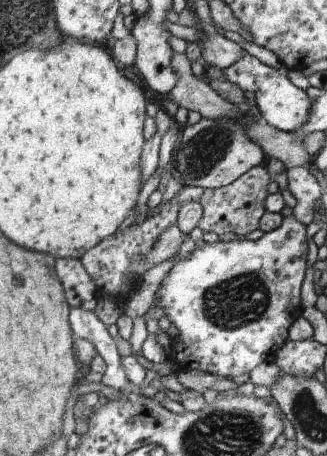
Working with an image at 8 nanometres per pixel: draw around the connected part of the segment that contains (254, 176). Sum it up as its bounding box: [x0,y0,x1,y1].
[199,166,271,238]

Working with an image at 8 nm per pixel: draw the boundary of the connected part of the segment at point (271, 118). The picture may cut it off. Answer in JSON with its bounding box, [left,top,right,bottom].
[223,52,311,133]

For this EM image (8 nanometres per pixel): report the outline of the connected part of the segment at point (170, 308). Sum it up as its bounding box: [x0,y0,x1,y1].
[156,207,308,379]

